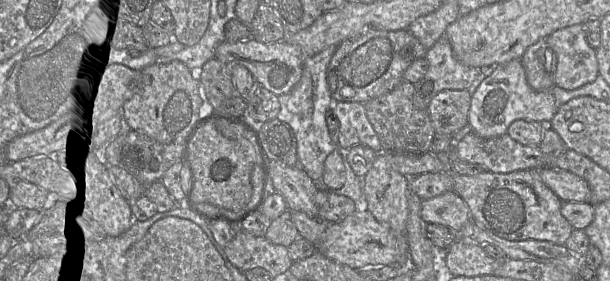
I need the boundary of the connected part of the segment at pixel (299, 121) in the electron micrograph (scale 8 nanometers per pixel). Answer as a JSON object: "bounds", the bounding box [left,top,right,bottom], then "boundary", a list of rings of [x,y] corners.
{"bounds":[276,46,340,191],"boundary":[[[330,46],[306,58],[299,82],[290,92],[278,96],[280,110],[276,119],[287,124],[294,134],[297,143],[297,166],[305,171],[321,191],[329,191],[322,183],[324,162],[333,151],[340,152],[337,144],[329,136],[325,120],[325,113],[332,101],[327,83],[327,68],[336,49],[337,46]]]}

